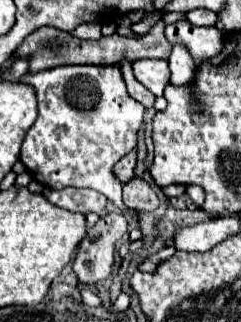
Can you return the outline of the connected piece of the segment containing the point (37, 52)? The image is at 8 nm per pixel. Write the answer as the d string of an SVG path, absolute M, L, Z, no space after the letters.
M158 20L152 26L152 32L146 32L138 38L124 38L118 34L104 36L100 40L80 40L72 36L70 32L58 30L58 28L40 28L32 32L30 36L24 38L24 42L18 46L18 58L30 56L30 72L46 70L46 68L56 68L62 64L96 64L96 66L108 66L108 64L118 64L122 60L136 60L136 58L170 58L172 46L168 44L164 36L164 22Z

